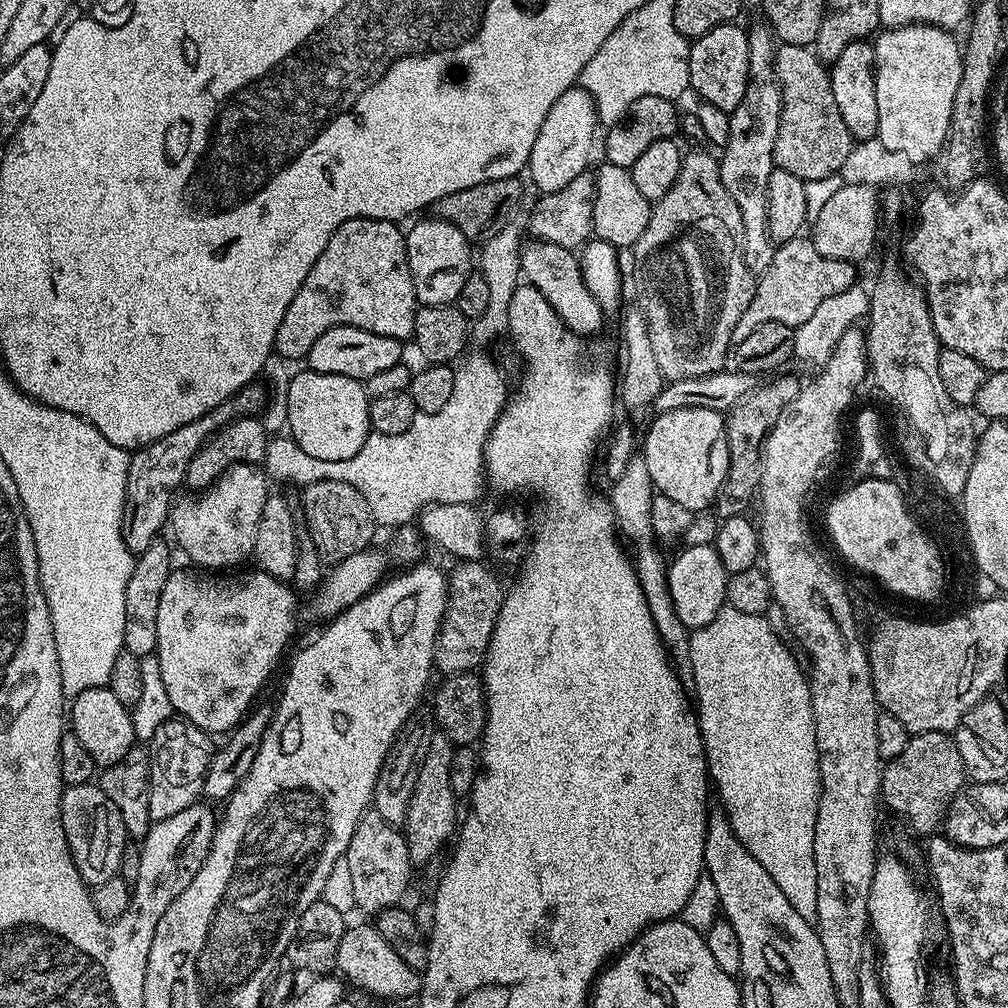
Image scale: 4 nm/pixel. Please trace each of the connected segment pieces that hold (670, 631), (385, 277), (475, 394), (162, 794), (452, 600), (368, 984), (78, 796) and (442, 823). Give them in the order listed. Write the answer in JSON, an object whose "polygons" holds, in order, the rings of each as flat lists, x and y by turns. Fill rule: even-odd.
{"polygons":[[[633,455,628,464,628,469,615,477,610,495,612,513,616,515,618,532,625,541,632,543,630,547,630,559,632,567,636,570,636,577,642,586,642,594,646,598,646,606,650,606,650,614,654,618,654,626,662,638,664,647,668,650,668,658,672,661,672,667,676,669,676,677,680,684,688,690,693,687,692,667,690,666,690,646,688,637,690,629,678,618,678,610,674,606,674,598,670,598,670,586,668,585,668,564,666,556,660,553,661,545,654,534,654,526,650,518,650,509,654,507,654,498,657,490,650,478,650,469,646,466,643,455]],[[347,220,338,226,338,230,334,230,330,242,326,242,326,250,318,254,318,262,314,262,310,274,306,274,306,282,302,282,298,294,294,294,294,302,290,302,290,310,286,310,282,318,282,326,278,326,275,355,303,361,310,346,314,346,314,342,318,342,326,330,338,326,370,330,401,342,413,339,418,301,408,265,405,233,402,228,400,232,400,228,399,223,390,220]],[[472,356,468,361,456,368,454,391,446,406,438,410,438,414,417,412,414,422,410,422,410,430,402,430,402,434,387,436,369,431,366,442,354,458,342,458,342,462,322,462,322,458,310,458,302,446,293,440,291,435,276,434,269,439,266,446,266,458,262,465,269,481,281,480,284,484,300,484,307,486,314,482,333,480,346,482,346,486,354,486,362,498,366,498,366,506,370,506,370,514,376,519,377,525,384,524,389,530,413,523,416,517,429,504,472,504,480,496,480,487,486,484,484,474,484,447,488,441,494,422,506,403,504,396,504,378,500,368,488,356]],[[173,718,154,730,148,761,148,793,152,821,174,818,178,810,186,810,201,799,208,764,214,751,213,737,189,720]],[[462,560,455,565,448,581,448,605,444,608,444,621,436,639,435,667,444,671,445,677,460,672,472,672,483,665,488,654,488,643,494,634,496,619,506,595,500,589,500,580,480,560]],[[371,923,345,927,342,942,338,942,335,971,345,981,350,980,354,987,372,996,381,996,384,1000,415,997,422,983,421,973,406,966,406,962,394,954,394,946,390,946,390,942,386,942,386,938,382,938,382,934]],[[94,782,67,785,60,799,60,817,72,861,84,882,96,887,116,876,128,835,122,814,100,786]],[[433,731,426,758,418,770,416,785,412,787,412,797,408,803,408,818,402,825,404,841,408,843,408,853,413,865,428,864,444,848,448,839,453,839,458,828,456,804,458,797,450,786,450,762,454,745,445,732]]]}

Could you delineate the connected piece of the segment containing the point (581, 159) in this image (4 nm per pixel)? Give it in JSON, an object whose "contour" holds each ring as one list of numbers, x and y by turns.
{"contour":[[574,86,550,106,550,114,546,114,546,122,534,140,534,150,530,150,527,175,532,175,534,183,540,187,541,193,562,190,566,182,585,175,588,164,588,151,592,148,592,139,596,136,598,121,596,103,592,95,579,86]]}

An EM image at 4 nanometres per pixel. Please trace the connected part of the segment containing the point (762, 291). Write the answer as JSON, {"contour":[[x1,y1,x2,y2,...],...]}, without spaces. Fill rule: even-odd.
{"contour":[[797,238,787,240,786,243,777,247,774,254,774,262,770,262,770,270,759,273,756,281,757,305,764,304,769,300,772,303,770,318,774,322,782,322,787,328,795,329,830,294,842,294,842,290,853,287,856,280,857,265,850,260,835,260,818,254,811,239]]}

